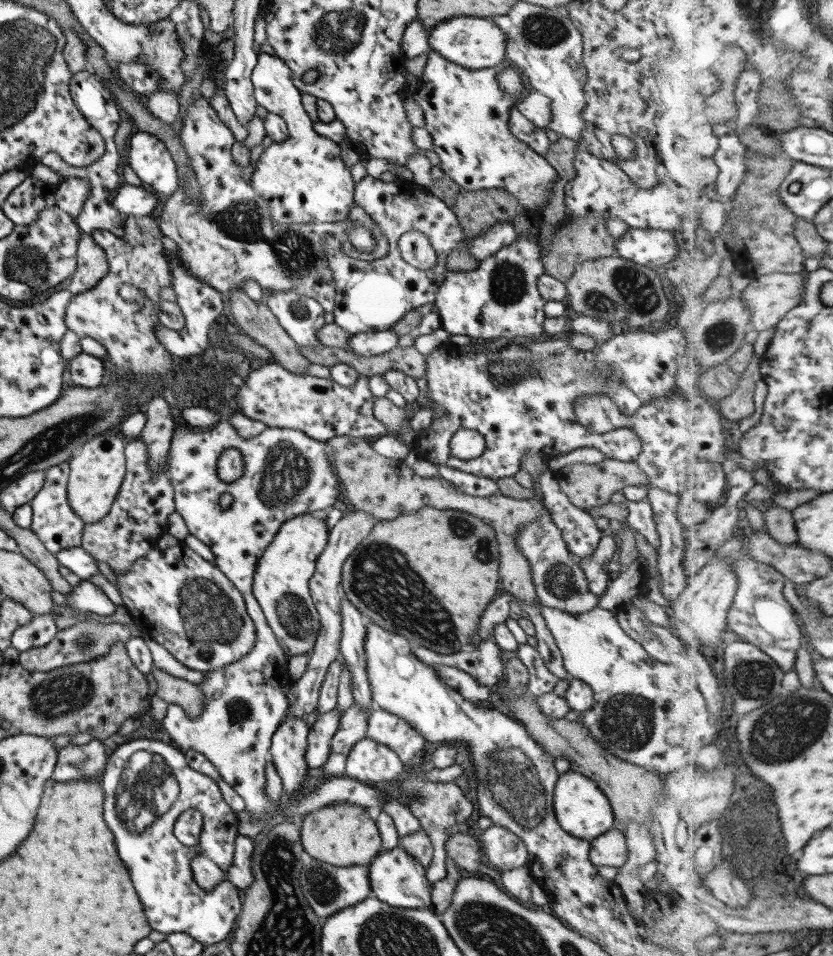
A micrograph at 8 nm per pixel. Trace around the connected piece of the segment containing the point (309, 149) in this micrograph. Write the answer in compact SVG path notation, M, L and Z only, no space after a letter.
M259 52L256 65L250 72L252 95L258 106L280 116L287 127L287 139L265 148L255 162L251 188L267 201L270 219L275 224L292 226L302 222L349 222L353 206L354 183L350 168L343 164L337 143L315 134L313 122L301 107L301 93L293 86L290 70L281 60Z

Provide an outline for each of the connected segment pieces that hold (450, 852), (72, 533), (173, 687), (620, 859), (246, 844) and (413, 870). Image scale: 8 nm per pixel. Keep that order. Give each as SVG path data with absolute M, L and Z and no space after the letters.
M465 833L450 834L444 847L446 857L451 858L458 868L469 872L479 870L483 854L480 842L473 836Z
M61 462L45 470L45 478L37 494L28 502L32 510L30 527L28 528L41 544L52 554L63 549L80 546L84 522L71 510L67 502L66 482L68 479L68 463Z
M152 667L150 673L157 683L155 695L161 700L178 704L190 719L195 718L202 711L203 695L197 686L185 680L173 678L157 667Z
M617 825L590 840L588 852L593 866L620 867L627 858L624 833Z
M238 834L233 841L233 860L226 872L226 879L234 888L245 891L252 883L251 855L253 854L252 839Z
M395 847L391 850L382 850L376 857L371 859L368 866L369 890L377 900L389 906L404 909L430 908L431 892L428 880L425 876L426 868L414 858L407 854L404 849Z

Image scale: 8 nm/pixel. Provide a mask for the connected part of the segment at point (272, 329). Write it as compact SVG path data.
M229 289L227 294L227 304L229 304L229 312L231 318L235 320L235 324L241 328L241 333L252 338L257 344L269 349L273 358L272 362L281 365L285 370L296 375L307 375L306 366L310 363L298 351L298 345L294 340L279 326L274 314L269 310L265 302L254 301L245 294L241 289Z

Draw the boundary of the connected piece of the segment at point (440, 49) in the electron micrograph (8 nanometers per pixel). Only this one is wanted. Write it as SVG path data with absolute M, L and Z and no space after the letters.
M472 16L448 18L431 29L426 41L431 51L435 51L449 62L454 62L469 70L491 68L505 63L506 38L503 31L493 25L489 18Z

